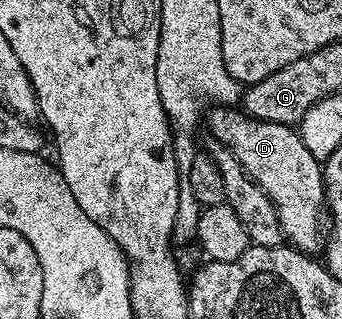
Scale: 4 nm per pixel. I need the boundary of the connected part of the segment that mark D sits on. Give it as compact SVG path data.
M219 104L214 107L211 115L206 115L205 126L211 129L213 137L219 141L220 147L231 151L231 155L239 161L243 171L251 177L269 196L274 204L279 217L279 223L283 229L283 237L295 249L305 254L314 255L315 249L322 247L325 242L325 199L323 197L323 168L320 159L305 148L298 129L277 124L276 122L262 122L252 118L250 114L239 108L232 108L227 104Z

